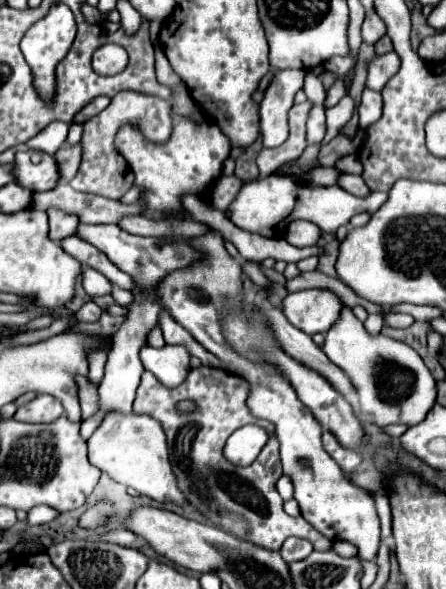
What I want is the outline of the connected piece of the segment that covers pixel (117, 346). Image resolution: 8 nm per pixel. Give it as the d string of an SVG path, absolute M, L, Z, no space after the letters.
M80 223L78 235L84 241L98 247L102 253L106 253L106 257L110 261L114 261L114 265L118 269L122 269L124 273L128 273L134 281L134 287L132 287L134 301L128 305L128 313L126 313L120 329L112 335L112 347L108 351L106 373L104 373L104 379L98 387L102 411L96 413L94 417L82 421L82 427L80 427L80 437L84 437L84 441L88 441L108 411L118 411L118 413L132 411L132 401L134 401L134 395L136 395L136 389L140 385L140 377L144 371L138 353L146 345L148 333L158 325L158 313L160 313L158 285L160 285L160 281L164 281L164 277L168 277L176 269L188 267L190 263L204 259L204 253L196 251L192 245L182 243L182 241L130 235L128 231L120 229L118 225L84 225L84 223Z

